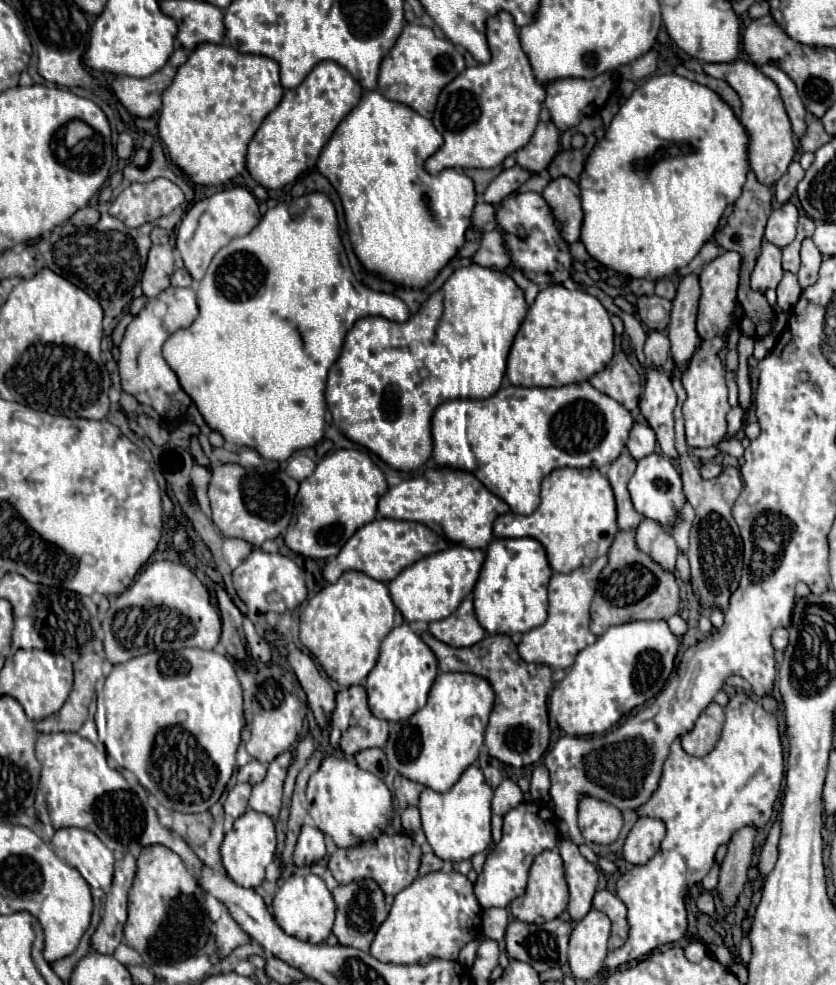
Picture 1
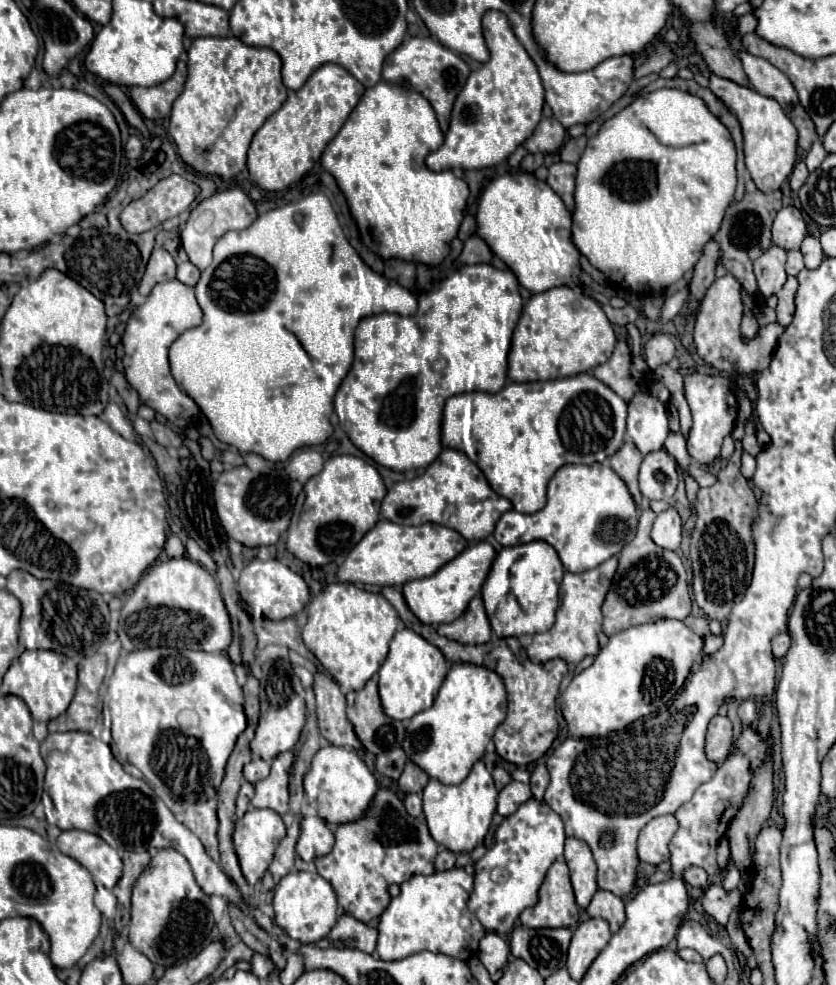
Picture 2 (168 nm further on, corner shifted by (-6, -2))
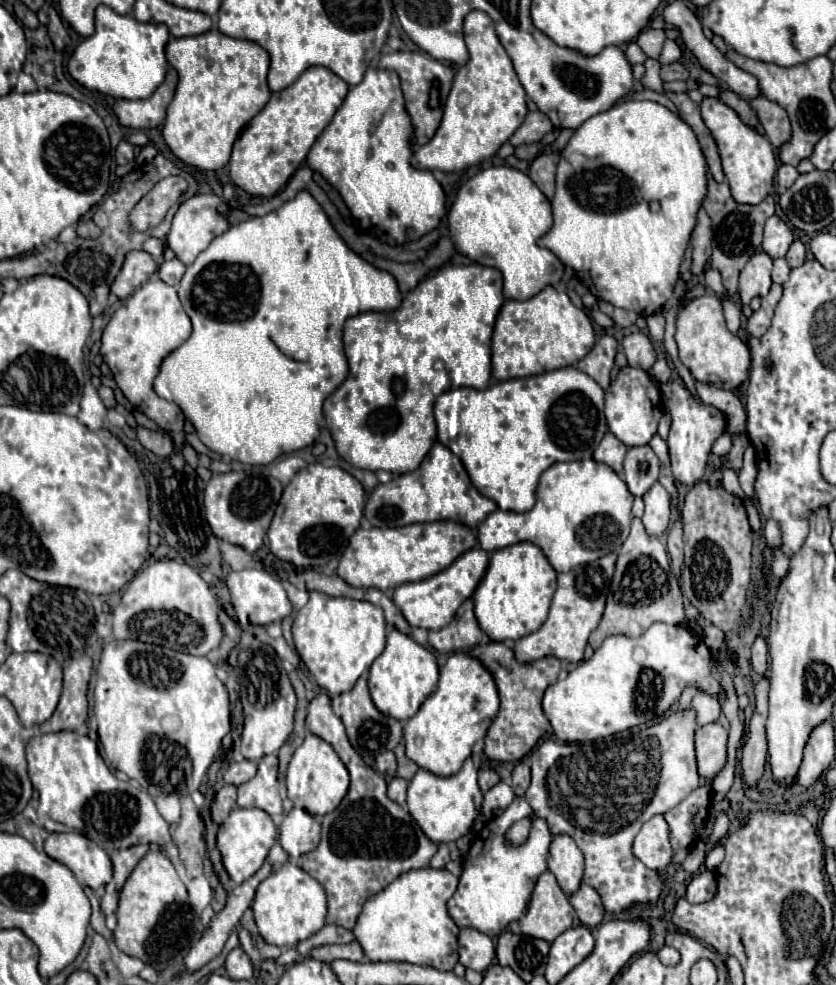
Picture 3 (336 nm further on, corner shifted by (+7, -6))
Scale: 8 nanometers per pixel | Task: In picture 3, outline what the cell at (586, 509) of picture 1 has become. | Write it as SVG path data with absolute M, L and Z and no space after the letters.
M574 461L554 463L540 477L536 505L526 513L496 509L478 525L478 541L484 551L496 551L520 541L538 545L554 571L564 573L582 563L592 563L618 551L630 533L632 501L626 483L604 463Z

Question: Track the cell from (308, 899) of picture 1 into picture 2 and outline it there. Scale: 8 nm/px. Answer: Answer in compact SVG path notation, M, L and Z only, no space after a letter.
M291 871L275 887L273 911L275 911L275 923L291 939L297 939L297 941L309 945L309 943L317 943L319 939L327 937L331 927L335 925L335 921L337 921L337 895L331 887L331 883L327 883L327 879L323 879L319 873Z

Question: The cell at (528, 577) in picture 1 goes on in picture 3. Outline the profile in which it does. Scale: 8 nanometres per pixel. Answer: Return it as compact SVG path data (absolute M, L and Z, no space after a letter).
M524 541L498 549L492 553L486 575L472 595L478 625L492 641L516 641L526 637L546 621L554 591L556 571L550 567L540 547Z

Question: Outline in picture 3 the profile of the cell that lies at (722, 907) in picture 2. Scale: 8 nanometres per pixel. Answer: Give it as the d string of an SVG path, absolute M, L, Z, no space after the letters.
M704 871L704 873L698 873L694 875L694 879L690 881L688 885L688 891L686 891L686 899L688 903L706 903L706 901L712 901L714 895L716 895L716 877L710 873L710 871Z

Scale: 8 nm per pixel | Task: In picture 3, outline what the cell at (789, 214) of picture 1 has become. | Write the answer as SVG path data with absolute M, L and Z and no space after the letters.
M772 215L766 225L764 225L764 243L762 243L762 249L772 257L772 259L778 259L778 257L784 257L788 247L792 245L794 237L792 237L792 231L788 229L788 225L778 217L778 215Z

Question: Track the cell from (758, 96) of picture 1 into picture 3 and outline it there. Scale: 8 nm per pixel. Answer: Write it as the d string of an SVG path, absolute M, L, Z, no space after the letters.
M704 97L704 101L700 103L700 109L702 109L702 119L706 127L710 127L718 143L718 149L722 155L722 167L724 167L734 199L738 203L758 205L772 191L774 173L778 169L778 161L776 161L770 139L766 139L766 135L760 133L756 127L746 125L740 119L740 115L732 107L728 107L722 99Z

